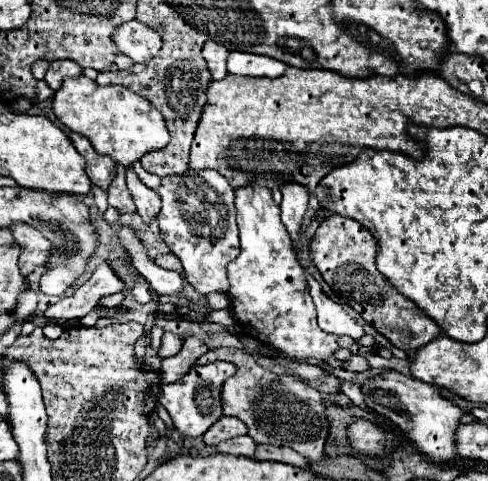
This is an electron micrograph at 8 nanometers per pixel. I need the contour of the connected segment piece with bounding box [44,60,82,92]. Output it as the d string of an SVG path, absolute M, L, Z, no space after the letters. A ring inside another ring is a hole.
M56 60L56 62L50 62L50 68L48 68L44 80L56 92L58 84L62 84L64 78L74 78L78 74L82 74L82 68L76 62L72 62L72 60Z

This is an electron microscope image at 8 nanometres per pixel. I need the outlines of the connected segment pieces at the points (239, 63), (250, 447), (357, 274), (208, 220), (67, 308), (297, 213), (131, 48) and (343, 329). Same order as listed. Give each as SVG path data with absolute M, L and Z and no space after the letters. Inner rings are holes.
M230 52L228 56L228 74L234 76L266 76L278 78L288 66L270 56L258 56L248 52Z
M246 434L246 436L238 436L232 440L220 442L216 446L216 452L234 454L234 456L254 456L254 446L256 446L256 442Z
M320 208L314 218L324 220L312 242L310 256L324 282L350 304L370 326L374 326L382 336L386 336L400 350L418 350L438 338L442 332L434 320L430 320L412 300L402 296L376 268L376 242L370 230L360 222L344 216L332 216L328 210ZM328 218L328 220L326 220Z
M188 170L186 174L162 178L156 192L162 198L158 226L170 252L180 258L184 278L200 294L228 292L226 266L240 254L234 188L214 170Z
M102 262L84 286L80 286L72 296L66 296L58 304L50 306L46 310L46 318L60 322L84 318L94 306L98 306L100 298L120 290L124 290L124 284L114 274L114 270L106 262Z
M282 186L282 222L292 236L294 242L298 242L298 230L302 224L302 216L308 206L308 190L304 186Z
M138 20L118 26L114 30L112 38L114 38L114 44L118 46L118 50L124 56L130 56L134 62L148 62L162 48L160 34Z
M308 276L308 286L310 286L310 294L312 294L312 300L314 300L314 306L318 312L318 326L324 332L330 332L336 336L346 334L346 336L352 336L354 340L362 336L362 326L356 320L352 320L340 304L330 300L320 290L320 284L312 276Z

